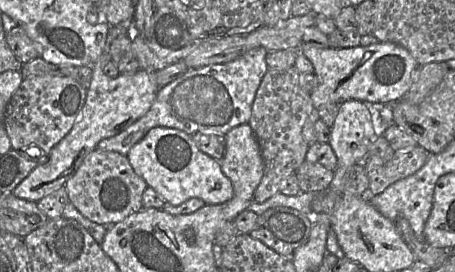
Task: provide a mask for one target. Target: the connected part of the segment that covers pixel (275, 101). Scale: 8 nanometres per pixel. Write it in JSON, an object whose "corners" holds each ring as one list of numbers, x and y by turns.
{"corners":[[292,67,268,69,256,92,248,124,258,141,263,159,263,176,254,192,254,201,264,202,279,192,280,182,296,172,305,161,309,145,303,138,302,128,315,115,310,93,299,83,300,72]]}

